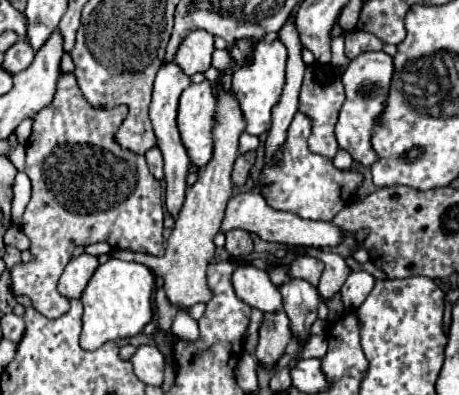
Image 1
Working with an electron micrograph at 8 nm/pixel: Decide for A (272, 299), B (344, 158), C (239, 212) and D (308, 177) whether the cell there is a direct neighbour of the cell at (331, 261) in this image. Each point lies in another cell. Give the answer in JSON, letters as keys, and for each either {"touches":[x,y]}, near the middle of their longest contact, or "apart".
{"A":"apart","B":"apart","C":{"touches":[314,247]},"D":"apart"}

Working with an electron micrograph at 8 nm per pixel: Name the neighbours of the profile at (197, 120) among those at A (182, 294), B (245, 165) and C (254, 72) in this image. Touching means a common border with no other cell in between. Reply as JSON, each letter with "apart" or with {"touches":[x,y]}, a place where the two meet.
{"A":{"touches":[212,135]},"B":"apart","C":"apart"}

